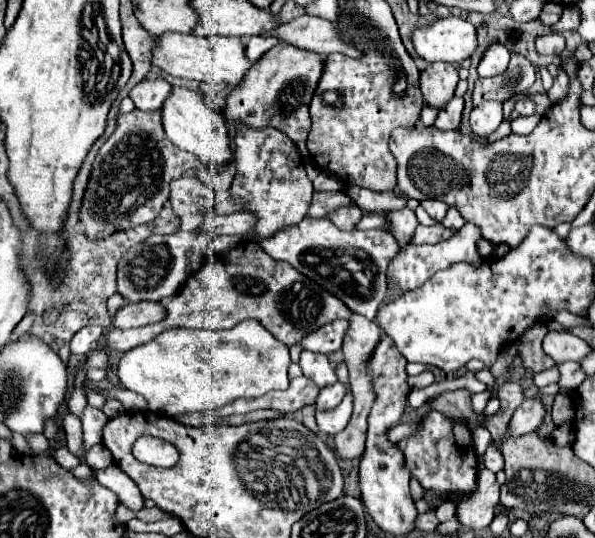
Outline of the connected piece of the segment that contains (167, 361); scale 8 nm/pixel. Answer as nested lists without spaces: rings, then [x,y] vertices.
[[[245,319],[229,331],[169,329],[151,343],[127,351],[117,375],[121,383],[145,397],[149,411],[175,417],[191,411],[213,411],[239,397],[261,397],[269,391],[287,389],[289,349],[275,339],[259,321]]]

